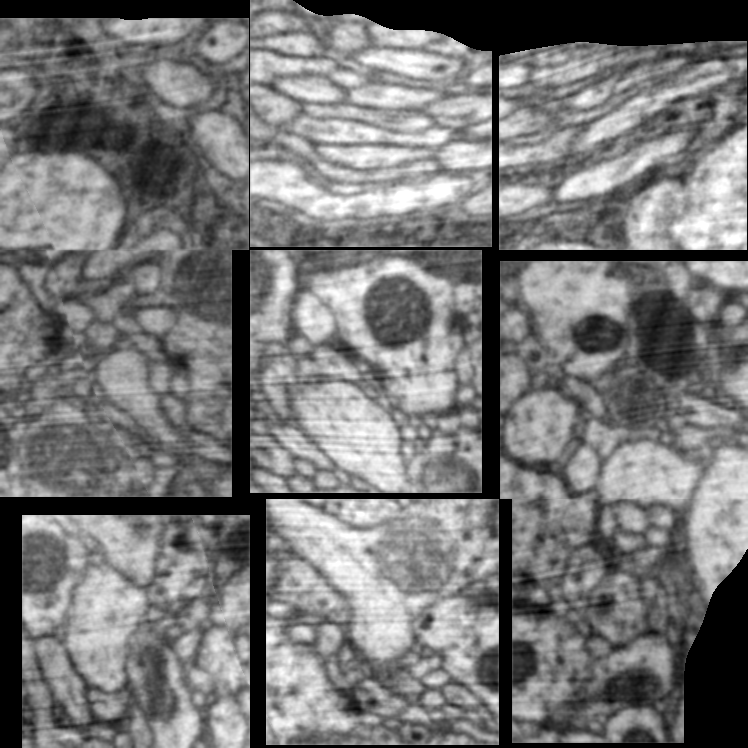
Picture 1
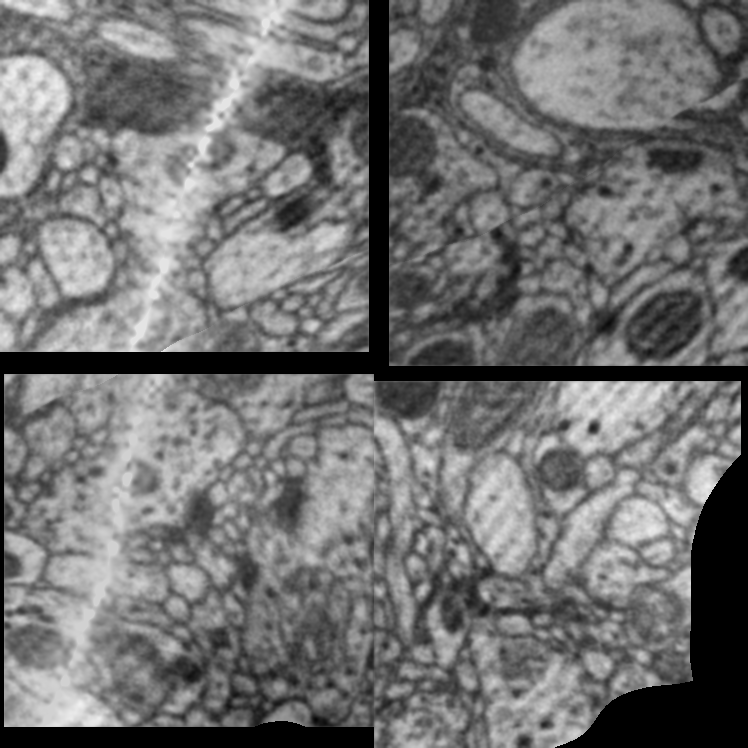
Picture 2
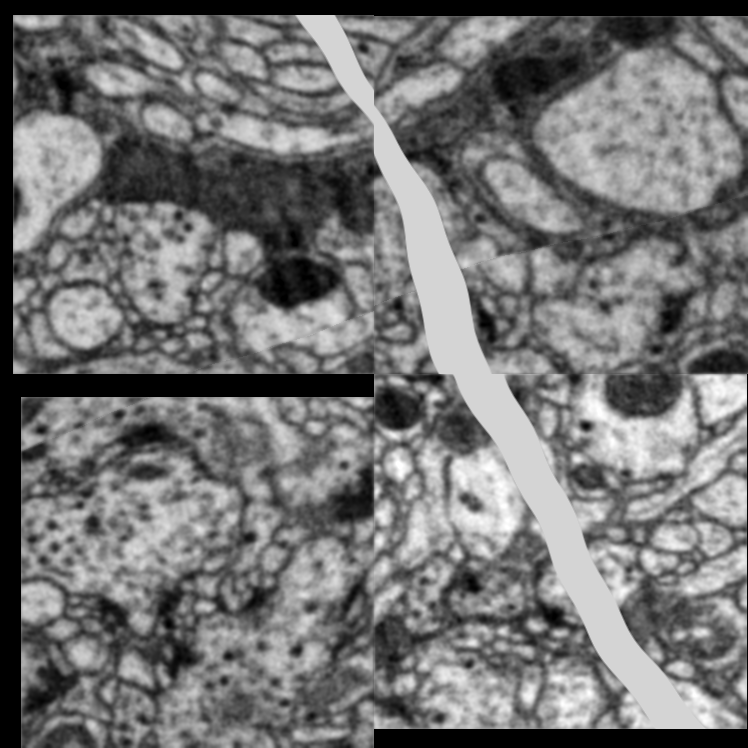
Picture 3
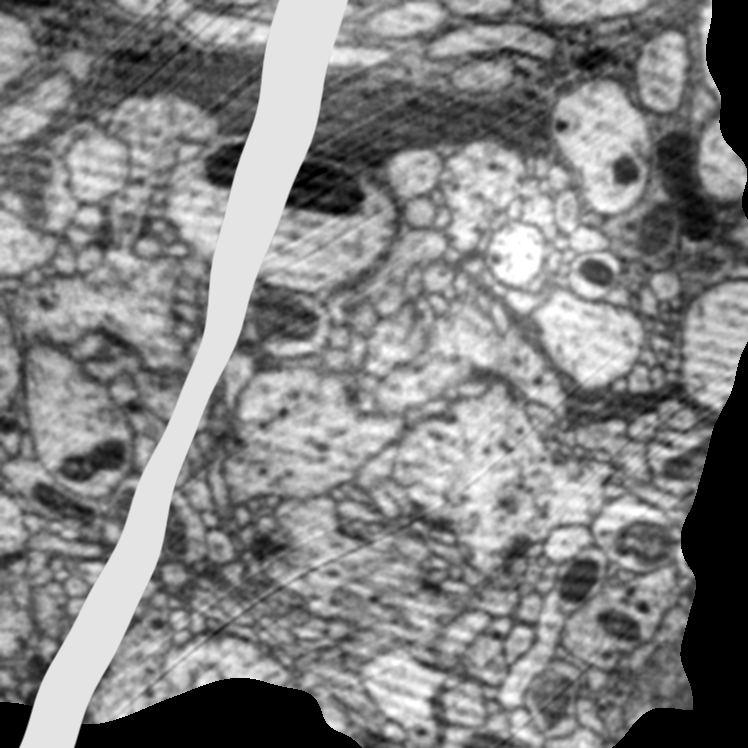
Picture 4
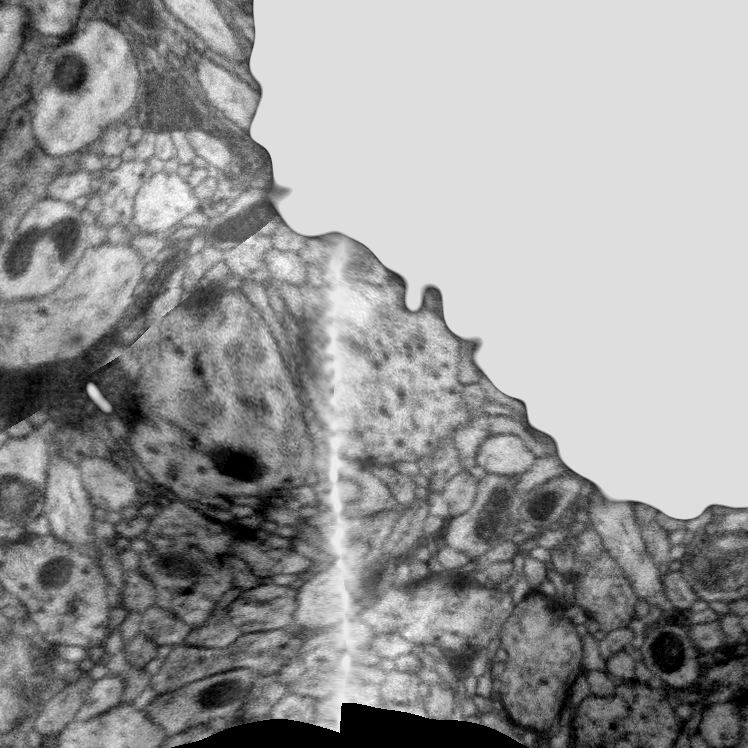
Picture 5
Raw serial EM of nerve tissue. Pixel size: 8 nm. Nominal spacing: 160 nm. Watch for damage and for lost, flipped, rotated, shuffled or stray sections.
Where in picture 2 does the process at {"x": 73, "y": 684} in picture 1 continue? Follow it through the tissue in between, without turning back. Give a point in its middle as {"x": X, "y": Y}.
{"x": 583, "y": 528}

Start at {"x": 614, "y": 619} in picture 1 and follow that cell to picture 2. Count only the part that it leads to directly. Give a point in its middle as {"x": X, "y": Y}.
{"x": 8, "y": 450}

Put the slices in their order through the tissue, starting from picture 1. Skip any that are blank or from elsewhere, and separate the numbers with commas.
1, 2, 3, 4, 5

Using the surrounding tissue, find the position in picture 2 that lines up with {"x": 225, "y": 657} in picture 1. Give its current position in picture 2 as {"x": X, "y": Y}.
{"x": 388, "y": 542}

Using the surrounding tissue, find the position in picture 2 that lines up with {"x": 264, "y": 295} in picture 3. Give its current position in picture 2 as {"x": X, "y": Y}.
{"x": 274, "y": 220}

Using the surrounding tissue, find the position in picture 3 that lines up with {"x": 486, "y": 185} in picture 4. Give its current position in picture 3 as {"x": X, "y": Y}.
{"x": 157, "y": 252}

